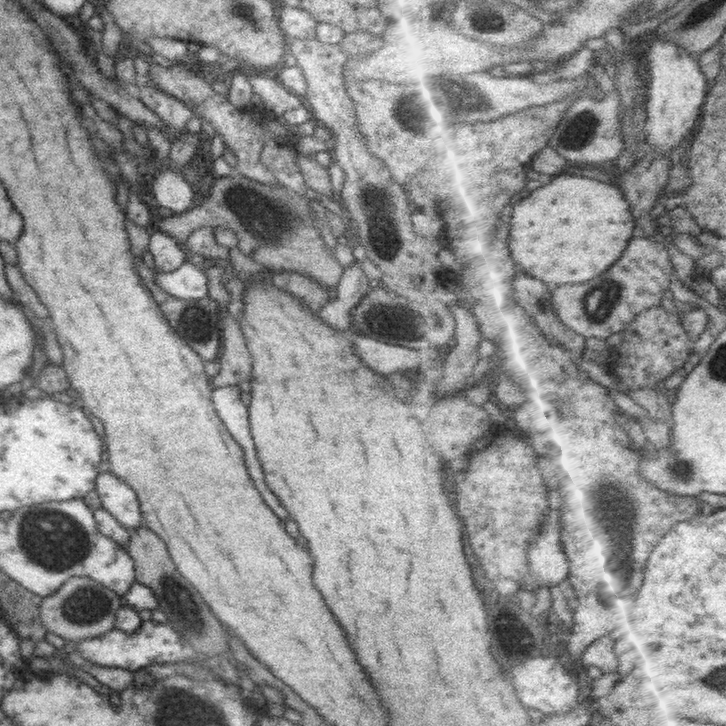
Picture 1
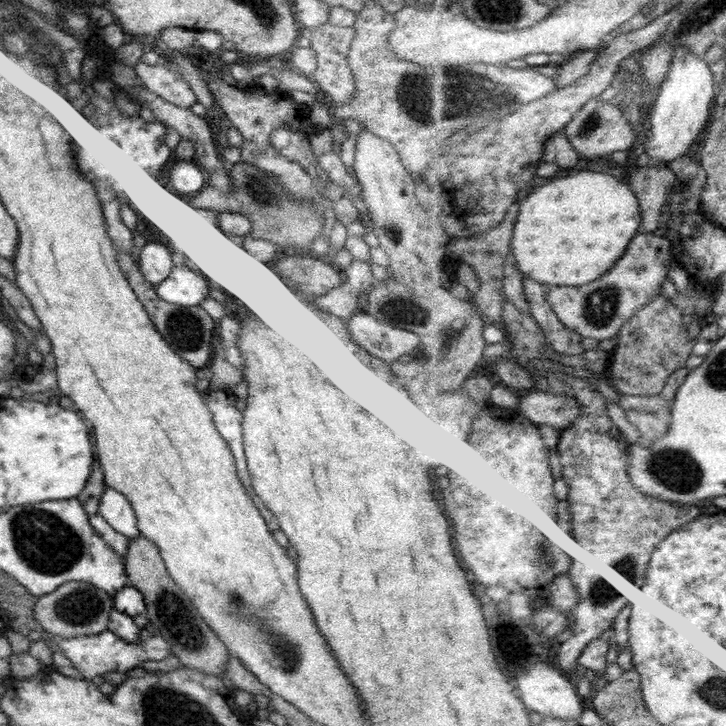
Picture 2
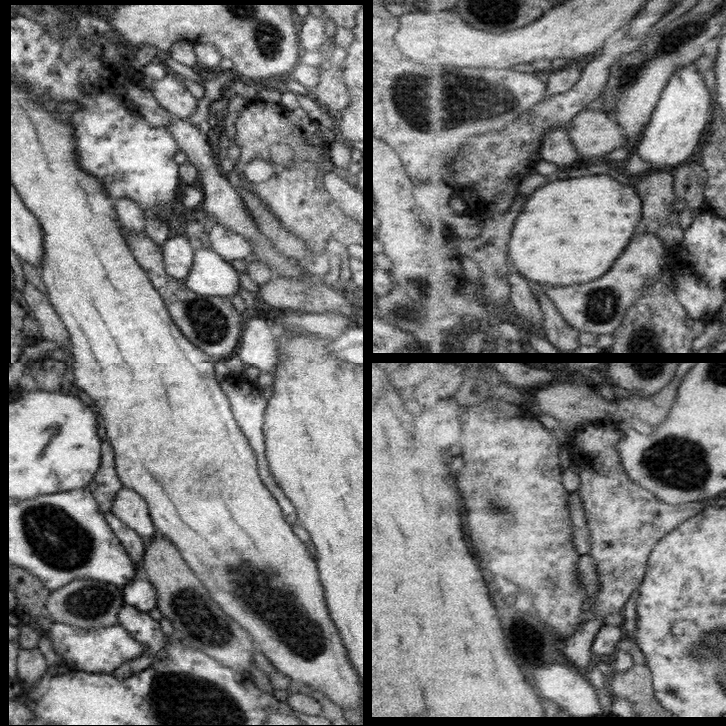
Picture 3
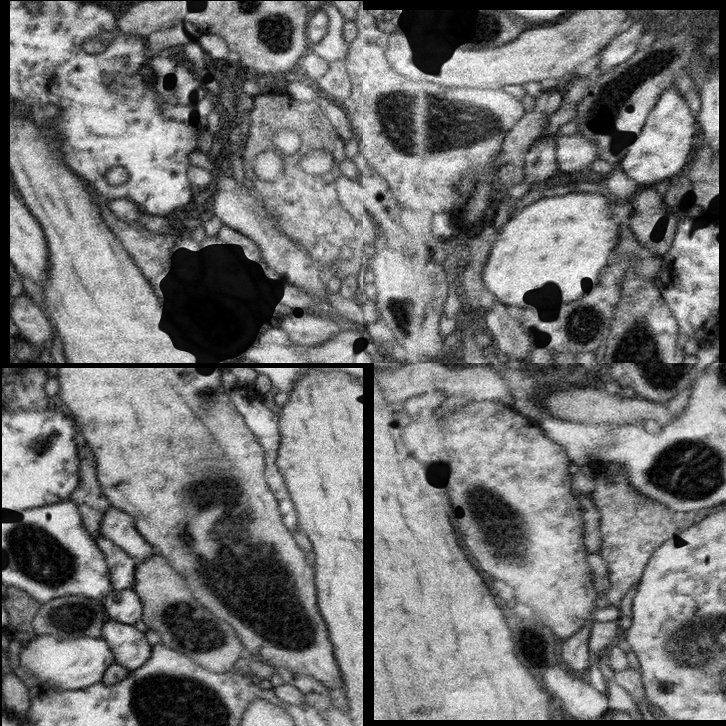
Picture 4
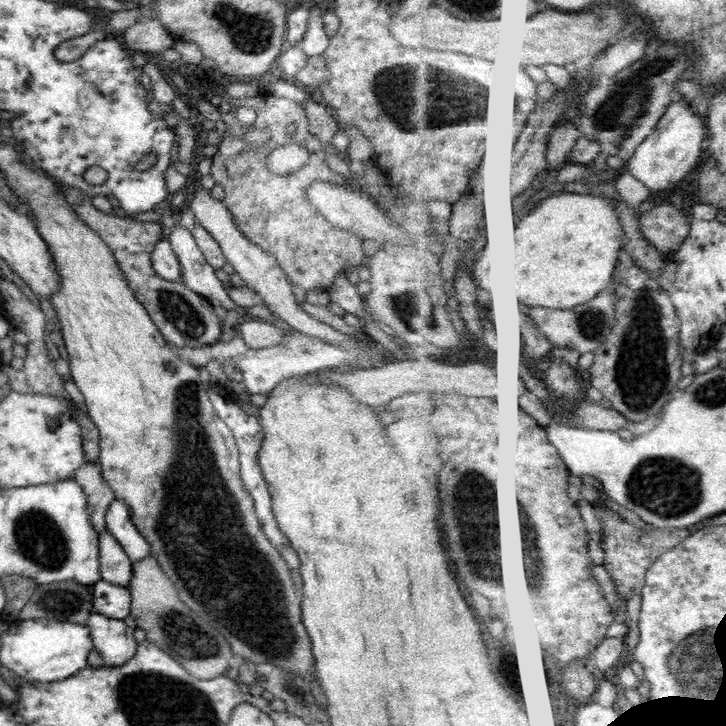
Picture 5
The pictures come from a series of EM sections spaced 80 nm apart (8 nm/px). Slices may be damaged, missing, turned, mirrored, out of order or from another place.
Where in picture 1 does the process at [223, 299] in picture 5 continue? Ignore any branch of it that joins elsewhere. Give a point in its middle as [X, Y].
[188, 283]

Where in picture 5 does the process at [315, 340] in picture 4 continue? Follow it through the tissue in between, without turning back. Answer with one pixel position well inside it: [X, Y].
[256, 334]

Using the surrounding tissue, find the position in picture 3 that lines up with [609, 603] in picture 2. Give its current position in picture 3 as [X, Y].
[621, 589]

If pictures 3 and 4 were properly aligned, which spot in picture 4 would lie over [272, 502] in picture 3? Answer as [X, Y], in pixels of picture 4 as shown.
[274, 505]

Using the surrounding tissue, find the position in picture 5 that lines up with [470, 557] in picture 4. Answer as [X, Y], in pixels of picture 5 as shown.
[455, 559]

